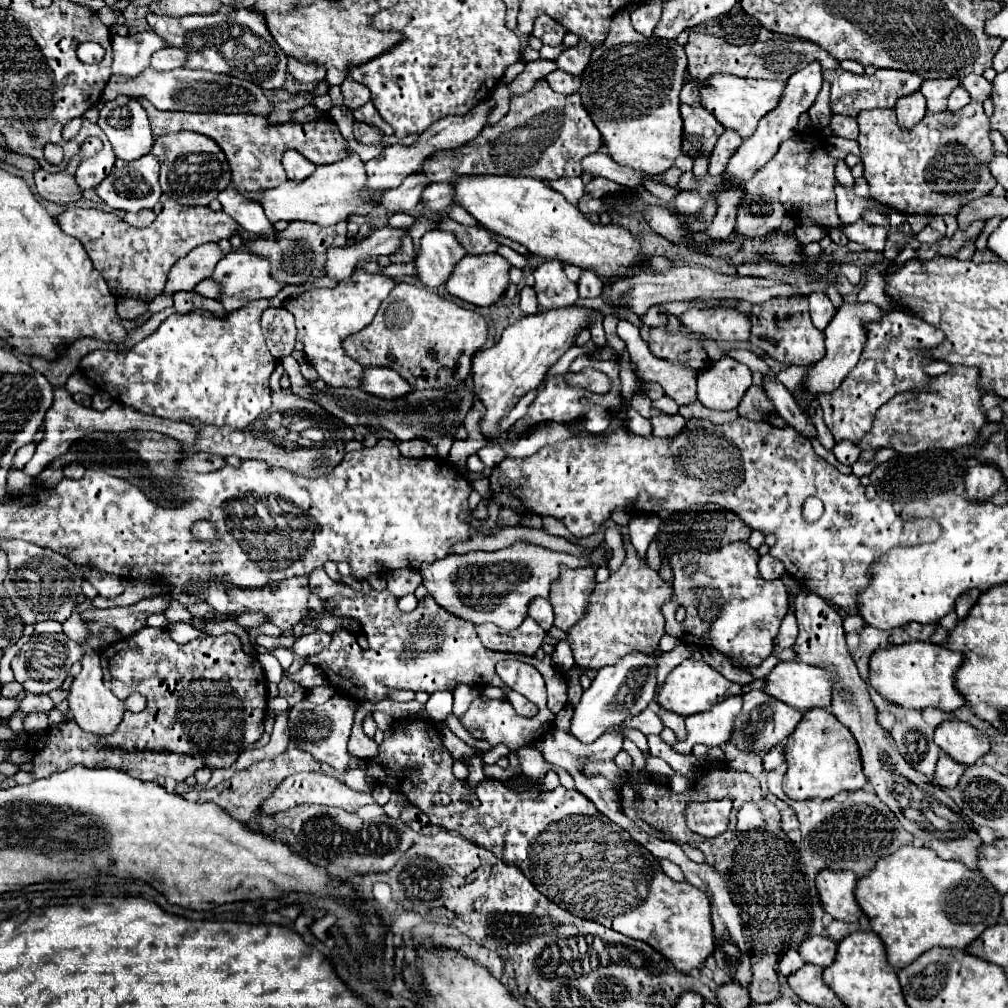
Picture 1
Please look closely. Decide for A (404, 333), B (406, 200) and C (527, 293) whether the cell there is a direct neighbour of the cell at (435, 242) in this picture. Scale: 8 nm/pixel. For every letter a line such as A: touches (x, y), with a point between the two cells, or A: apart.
A: touches (427, 287)
B: apart
C: apart

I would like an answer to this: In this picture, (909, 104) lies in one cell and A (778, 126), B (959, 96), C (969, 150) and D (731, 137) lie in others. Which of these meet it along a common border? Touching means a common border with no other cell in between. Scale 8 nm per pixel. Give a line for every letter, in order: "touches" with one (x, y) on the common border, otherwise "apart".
A: apart
B: apart
C: touches (909, 127)
D: apart

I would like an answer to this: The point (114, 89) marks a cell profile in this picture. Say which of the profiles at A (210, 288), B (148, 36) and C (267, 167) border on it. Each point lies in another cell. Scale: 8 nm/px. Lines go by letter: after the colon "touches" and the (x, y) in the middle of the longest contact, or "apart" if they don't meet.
A: apart
B: touches (131, 76)
C: touches (161, 109)

